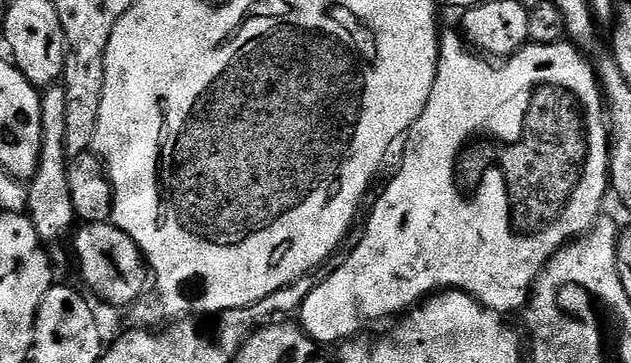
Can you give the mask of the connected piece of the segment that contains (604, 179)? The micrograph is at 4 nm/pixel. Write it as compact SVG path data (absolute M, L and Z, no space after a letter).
M443 31L438 46L438 69L432 94L428 94L428 106L424 114L416 118L405 137L406 157L398 168L398 173L390 180L390 185L378 196L370 217L364 220L366 229L360 246L356 246L352 258L329 276L304 302L300 313L300 327L315 345L341 345L357 337L361 328L374 324L377 320L386 320L389 316L398 318L407 310L419 305L423 300L443 291L453 290L467 292L474 300L479 300L485 308L491 308L499 314L522 310L530 299L531 289L541 275L542 269L554 255L575 238L582 237L594 228L603 215L602 203L610 188L610 129L606 106L602 95L602 86L598 82L596 68L585 60L583 53L569 42L560 44L532 44L515 52L513 56L503 59L499 68L493 68L489 59L475 54L468 47L467 41L457 31Z

